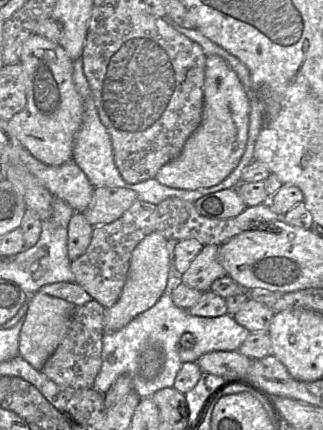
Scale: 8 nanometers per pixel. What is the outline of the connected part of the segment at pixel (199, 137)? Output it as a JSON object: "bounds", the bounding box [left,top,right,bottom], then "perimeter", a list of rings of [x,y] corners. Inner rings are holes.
{"bounds":[155,55,249,190],"perimeter":[[[219,55],[206,57],[202,121],[190,135],[181,153],[157,172],[155,179],[177,189],[194,190],[222,182],[239,163],[247,142],[249,94],[228,62]]]}

